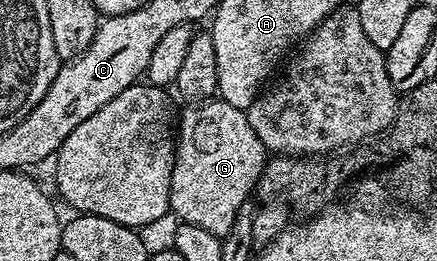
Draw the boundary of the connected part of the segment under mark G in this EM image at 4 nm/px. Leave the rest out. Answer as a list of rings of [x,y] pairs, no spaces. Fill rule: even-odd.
[[[214,98],[198,108],[199,116],[196,117],[195,123],[191,119],[178,120],[177,123],[177,142],[175,144],[175,164],[172,171],[172,185],[171,185],[171,203],[170,210],[173,212],[176,219],[180,223],[188,223],[189,225],[201,225],[201,229],[206,229],[209,233],[218,235],[220,237],[227,235],[229,229],[233,225],[233,221],[237,217],[237,213],[241,209],[243,203],[248,202],[252,198],[253,192],[259,186],[259,179],[263,176],[263,169],[267,165],[269,152],[264,147],[261,140],[257,137],[257,133],[253,133],[253,125],[249,125],[247,120],[247,112],[237,109],[233,105],[229,105],[224,99]]]

